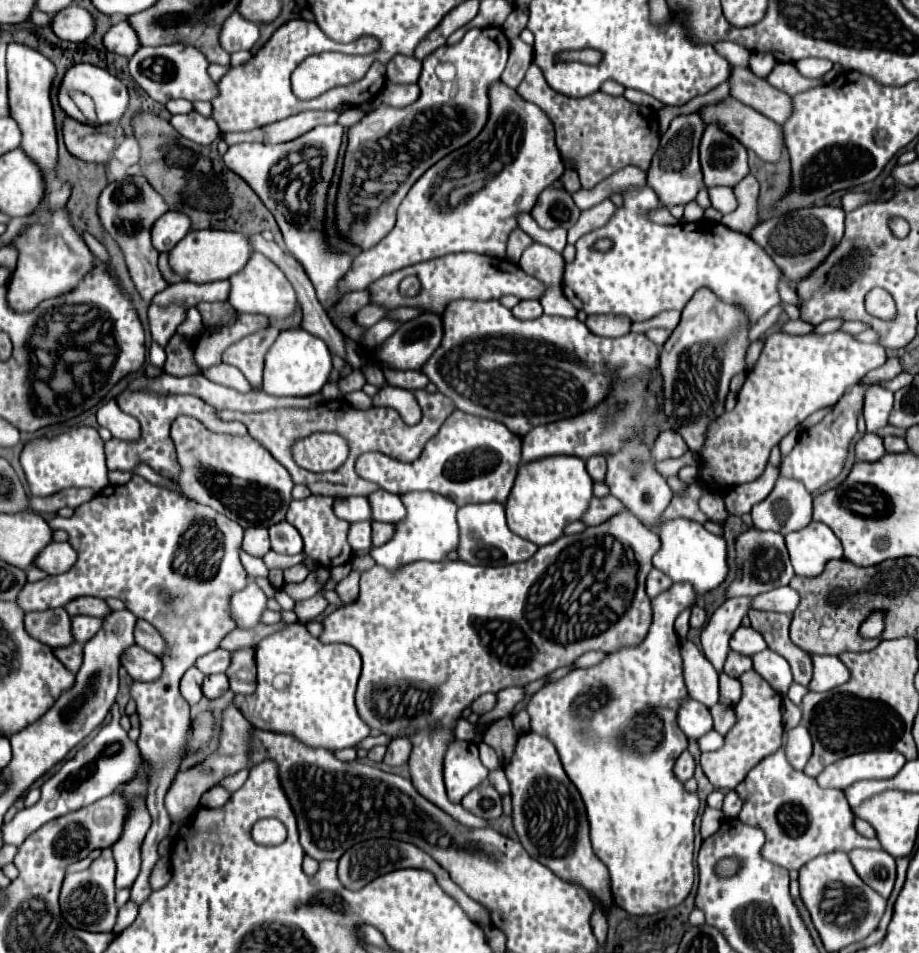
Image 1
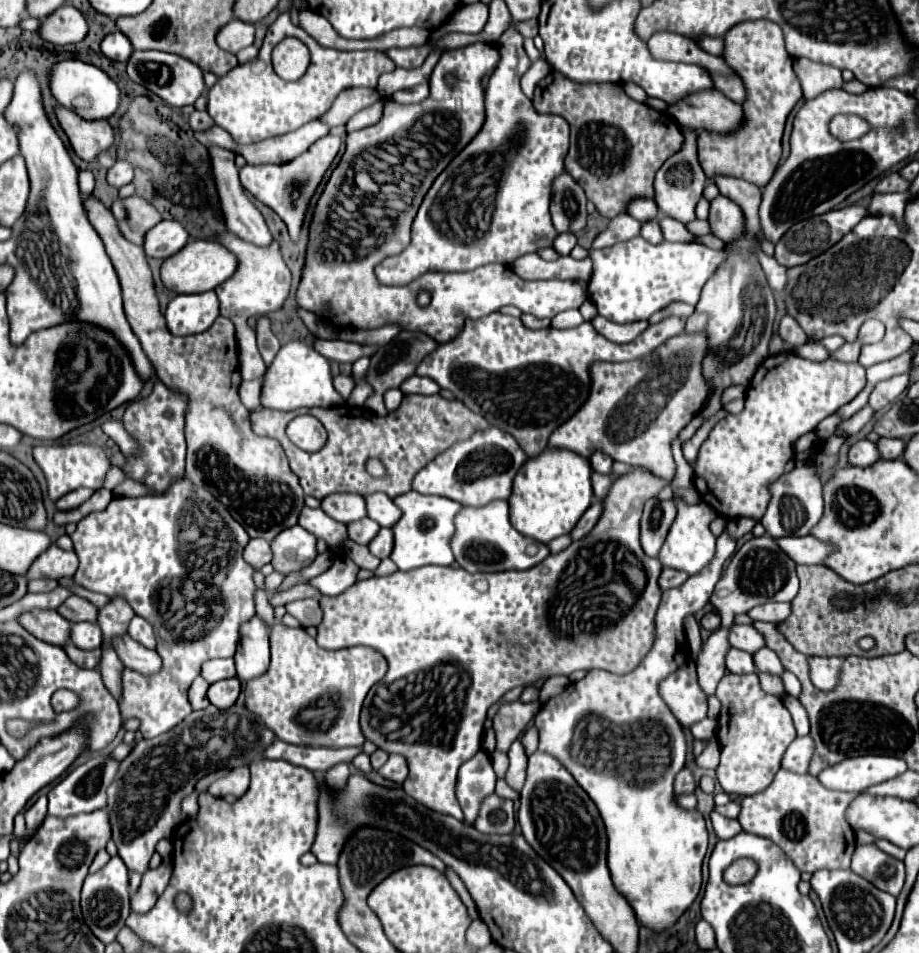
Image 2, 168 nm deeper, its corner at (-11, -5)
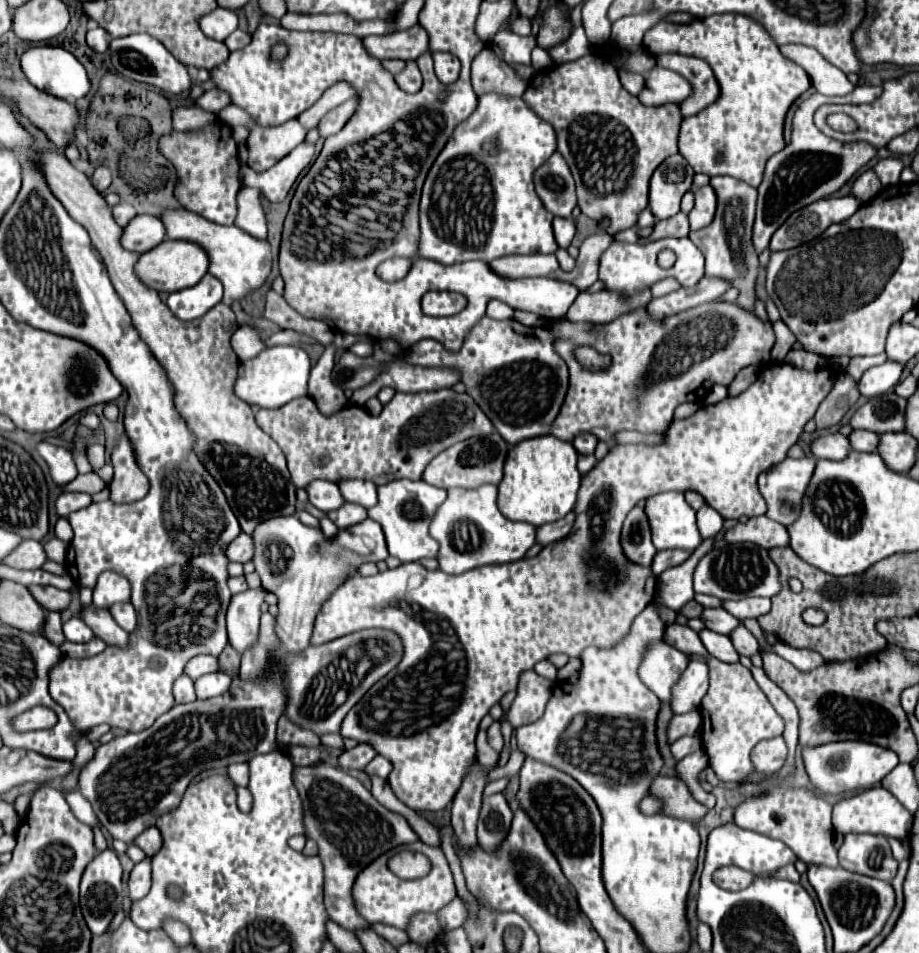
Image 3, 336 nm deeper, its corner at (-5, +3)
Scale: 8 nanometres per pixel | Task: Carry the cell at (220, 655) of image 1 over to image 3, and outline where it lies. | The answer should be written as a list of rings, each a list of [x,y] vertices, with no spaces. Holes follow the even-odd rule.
[[[197,655],[193,657],[187,667],[185,667],[185,675],[189,675],[193,681],[199,679],[201,675],[207,675],[207,673],[215,673],[219,669],[219,659],[213,657],[213,655]]]

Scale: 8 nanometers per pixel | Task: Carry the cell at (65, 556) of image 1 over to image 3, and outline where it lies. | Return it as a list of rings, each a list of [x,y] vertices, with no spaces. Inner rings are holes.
[[[25,539],[3,563],[15,569],[41,569],[47,561],[43,545],[35,539]]]

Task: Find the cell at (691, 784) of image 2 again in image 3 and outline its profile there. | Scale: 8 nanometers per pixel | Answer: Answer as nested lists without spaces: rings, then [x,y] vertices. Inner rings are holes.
[[[657,777],[651,785],[651,793],[663,801],[663,813],[675,815],[679,819],[699,819],[707,813],[701,803],[687,805],[687,785],[679,777]]]

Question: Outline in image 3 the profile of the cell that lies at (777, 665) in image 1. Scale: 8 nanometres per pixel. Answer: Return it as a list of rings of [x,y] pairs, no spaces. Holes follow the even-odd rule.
[[[739,625],[729,637],[731,637],[731,641],[733,641],[733,645],[735,645],[735,649],[737,649],[739,655],[751,657],[751,655],[759,653],[759,643],[757,643],[757,639],[745,629],[745,625]]]

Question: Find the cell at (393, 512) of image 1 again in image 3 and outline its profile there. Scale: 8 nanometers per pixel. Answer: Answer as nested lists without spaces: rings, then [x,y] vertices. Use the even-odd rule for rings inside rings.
[[[349,479],[339,483],[341,493],[345,495],[345,501],[349,503],[357,503],[363,505],[365,509],[377,505],[377,485],[369,483],[369,481],[361,481],[361,479]]]

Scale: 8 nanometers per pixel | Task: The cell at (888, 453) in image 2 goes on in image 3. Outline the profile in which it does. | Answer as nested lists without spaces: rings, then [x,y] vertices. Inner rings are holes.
[[[853,431],[849,439],[855,451],[877,451],[879,447],[879,435],[873,431]]]

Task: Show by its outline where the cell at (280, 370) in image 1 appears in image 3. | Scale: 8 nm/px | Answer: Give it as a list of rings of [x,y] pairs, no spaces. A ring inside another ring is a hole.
[[[295,345],[267,347],[265,351],[261,351],[261,355],[241,363],[239,377],[235,383],[235,393],[249,405],[277,409],[289,403],[291,399],[305,397],[309,393],[307,391],[309,373],[311,373],[311,361],[309,361],[309,355],[301,347],[295,347]]]

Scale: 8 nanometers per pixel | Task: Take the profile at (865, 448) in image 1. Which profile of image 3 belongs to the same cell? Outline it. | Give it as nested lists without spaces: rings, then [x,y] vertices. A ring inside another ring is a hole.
[[[835,433],[835,435],[823,435],[811,443],[811,451],[817,459],[835,459],[841,461],[849,455],[851,443],[849,437]]]

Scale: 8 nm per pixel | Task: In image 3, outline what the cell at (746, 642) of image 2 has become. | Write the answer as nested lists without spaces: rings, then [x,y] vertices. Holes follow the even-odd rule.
[[[719,607],[719,609],[705,609],[703,611],[703,621],[705,621],[707,629],[717,631],[721,635],[731,635],[735,631],[737,623],[741,623],[737,617],[733,617],[723,607]]]

